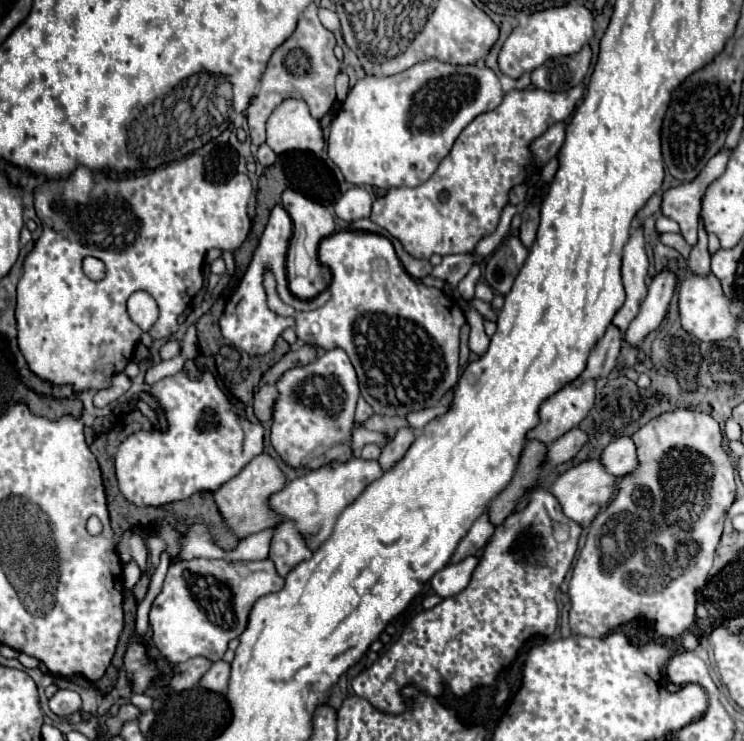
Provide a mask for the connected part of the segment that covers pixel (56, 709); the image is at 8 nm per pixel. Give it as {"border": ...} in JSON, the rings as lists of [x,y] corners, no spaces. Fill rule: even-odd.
{"border":[[[59,689],[51,699],[49,699],[49,707],[55,715],[59,717],[67,717],[75,711],[81,709],[81,697],[71,691],[71,689]]]}

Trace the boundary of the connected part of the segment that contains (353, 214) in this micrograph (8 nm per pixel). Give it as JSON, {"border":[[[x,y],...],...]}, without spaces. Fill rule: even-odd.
{"border":[[[351,187],[335,205],[335,213],[343,221],[359,221],[371,215],[371,195],[361,187]]]}

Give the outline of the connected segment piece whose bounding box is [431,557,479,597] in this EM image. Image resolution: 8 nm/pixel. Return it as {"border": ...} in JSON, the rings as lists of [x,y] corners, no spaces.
{"border":[[[467,557],[461,563],[447,565],[439,573],[435,573],[431,579],[435,593],[441,597],[451,597],[451,595],[457,595],[459,591],[463,591],[471,581],[471,575],[473,575],[477,563],[479,563],[479,557]]]}

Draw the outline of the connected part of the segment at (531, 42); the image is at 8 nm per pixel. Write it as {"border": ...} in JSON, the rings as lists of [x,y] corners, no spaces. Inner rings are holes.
{"border":[[[563,5],[539,11],[529,17],[525,27],[513,29],[499,53],[499,69],[513,79],[519,79],[521,73],[533,71],[551,57],[571,55],[579,51],[593,37],[593,15],[583,5]]]}

